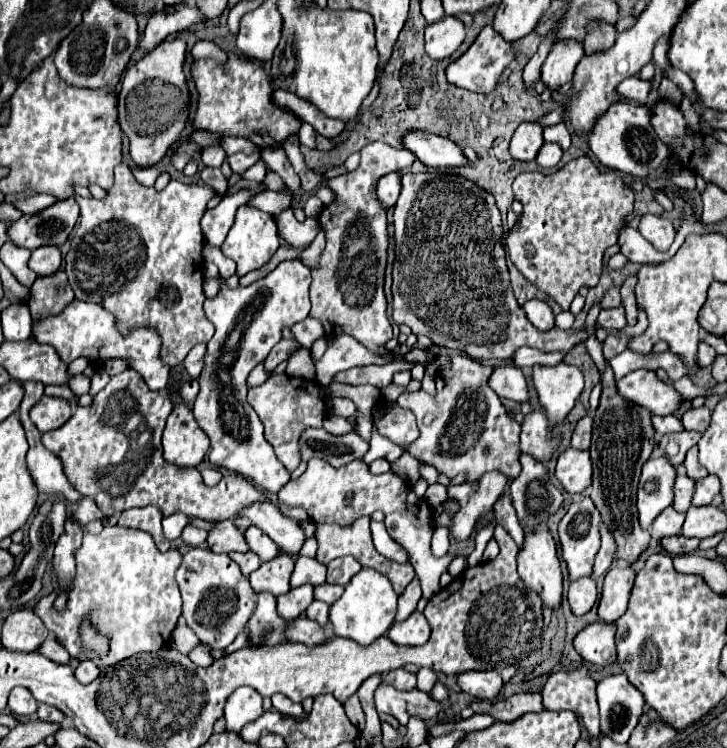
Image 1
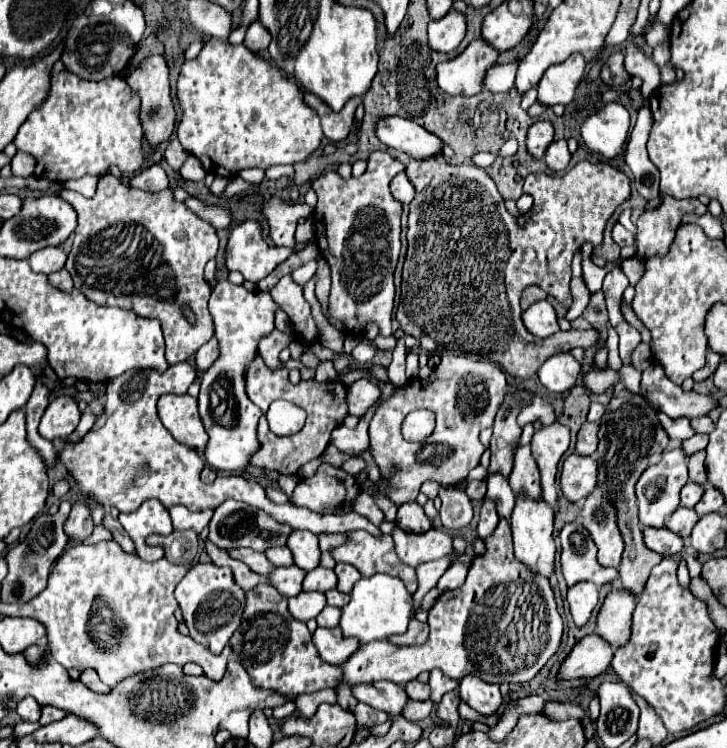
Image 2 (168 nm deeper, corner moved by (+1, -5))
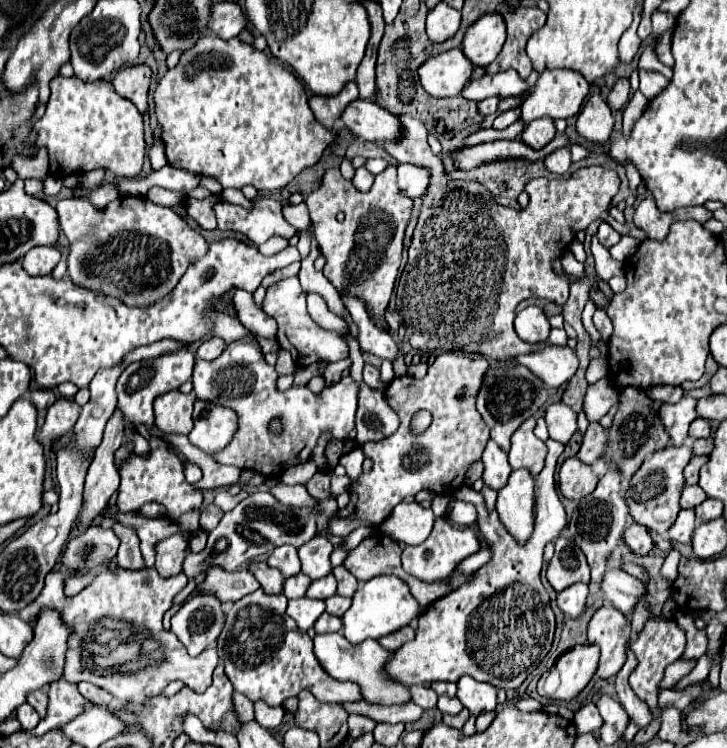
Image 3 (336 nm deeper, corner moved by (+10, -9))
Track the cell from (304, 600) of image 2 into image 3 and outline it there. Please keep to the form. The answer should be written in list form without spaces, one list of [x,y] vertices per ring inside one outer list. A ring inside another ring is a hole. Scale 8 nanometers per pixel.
[[[310,598],[288,600],[288,614],[296,620],[296,624],[302,632],[306,632],[314,626],[314,622],[322,616],[324,608],[326,606],[322,600],[310,600]]]

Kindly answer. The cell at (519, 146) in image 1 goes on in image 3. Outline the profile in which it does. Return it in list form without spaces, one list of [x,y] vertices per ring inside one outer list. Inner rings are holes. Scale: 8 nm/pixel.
[[[542,118],[542,120],[534,120],[530,122],[524,132],[522,132],[522,140],[532,146],[534,150],[544,148],[552,138],[556,136],[556,126],[552,118]]]

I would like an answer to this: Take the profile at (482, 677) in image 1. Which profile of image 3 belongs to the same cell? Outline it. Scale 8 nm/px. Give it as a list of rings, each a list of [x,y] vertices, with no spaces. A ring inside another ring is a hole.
[[[462,676],[458,680],[458,698],[474,716],[480,716],[482,712],[490,712],[498,704],[496,688],[488,682],[478,682],[470,676]]]

